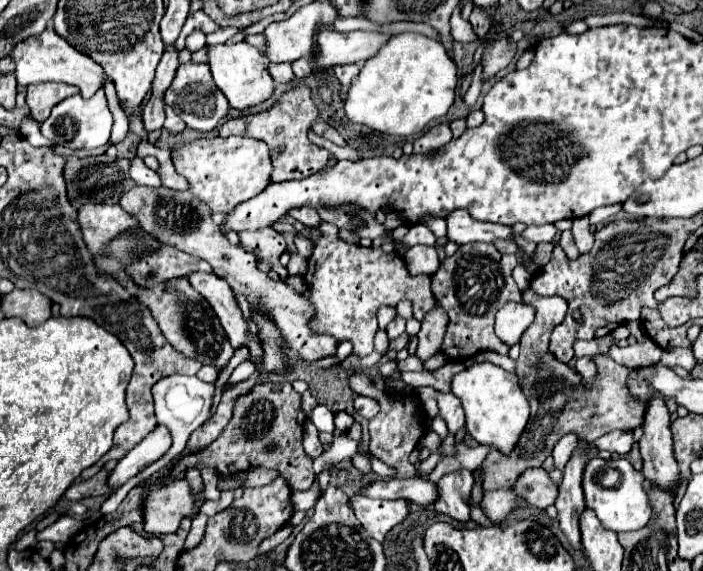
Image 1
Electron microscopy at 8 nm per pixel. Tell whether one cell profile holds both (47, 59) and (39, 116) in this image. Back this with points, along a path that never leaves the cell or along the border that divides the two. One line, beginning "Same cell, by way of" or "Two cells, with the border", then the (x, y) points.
Two cells, with the border (25, 89), (28, 86), (31, 86), (32, 84), (44, 82), (57, 82), (77, 86), (77, 89), (79, 89), (79, 93)

